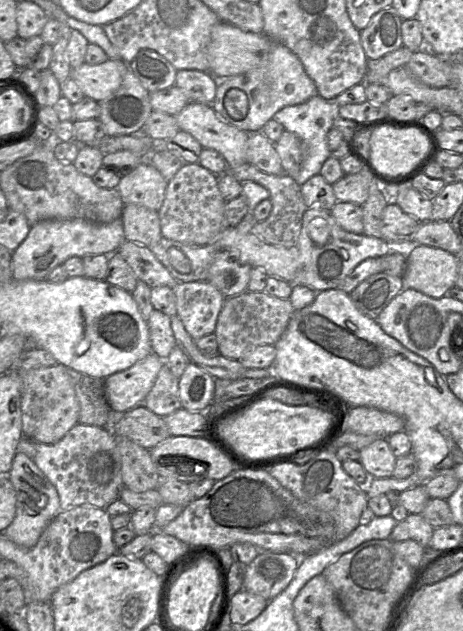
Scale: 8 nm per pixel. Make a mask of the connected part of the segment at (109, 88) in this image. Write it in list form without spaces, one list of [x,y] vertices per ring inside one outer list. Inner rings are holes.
[[[110,58],[98,65],[84,62],[77,68],[71,68],[70,78],[78,83],[85,97],[100,102],[119,88],[127,65],[121,59]]]

